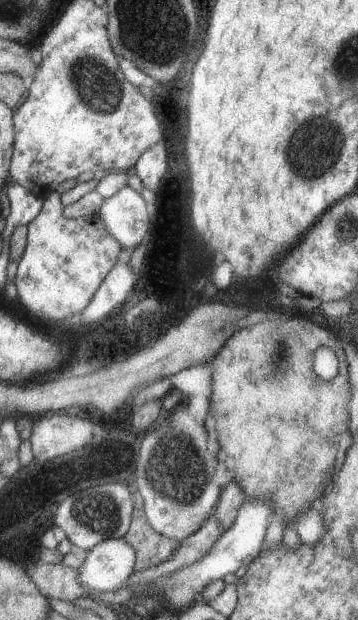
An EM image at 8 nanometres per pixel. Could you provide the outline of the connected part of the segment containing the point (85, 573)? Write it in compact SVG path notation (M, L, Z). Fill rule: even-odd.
M124 537L104 540L86 551L83 564L78 569L79 578L81 578L79 582L83 582L83 588L87 588L91 592L118 591L127 584L127 580L134 572L136 562L135 549L127 544Z

